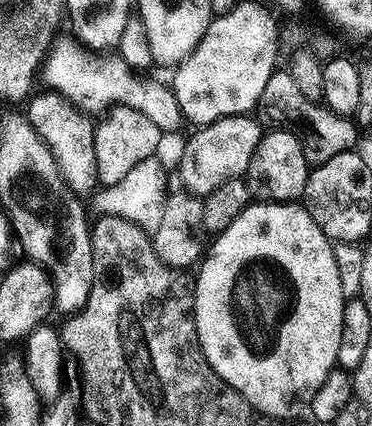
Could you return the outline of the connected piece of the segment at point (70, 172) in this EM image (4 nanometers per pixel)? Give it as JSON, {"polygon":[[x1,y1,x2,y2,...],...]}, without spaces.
{"polygon":[[52,91,38,92,36,95,30,96,27,101,29,110,27,116,31,127,43,139,43,143,47,143,47,147,51,151,51,155,55,159,55,163,59,167,59,175,63,175,63,179,67,183,67,187,72,193,78,195,92,194,98,188,97,164,95,163,95,121,90,114,80,110,77,106,72,105,70,101,62,93]]}

